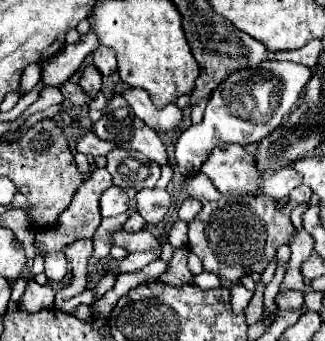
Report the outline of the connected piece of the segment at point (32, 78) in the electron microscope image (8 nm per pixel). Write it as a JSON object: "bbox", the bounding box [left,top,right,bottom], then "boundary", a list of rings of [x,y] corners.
{"bbox":[19,64,42,96],"boundary":[[[33,64],[33,66],[27,66],[27,68],[25,68],[25,72],[23,72],[23,76],[21,76],[21,84],[19,84],[19,94],[21,94],[21,96],[33,90],[33,86],[41,80],[41,78],[39,78],[41,71],[42,66],[39,66],[39,64]]]}

